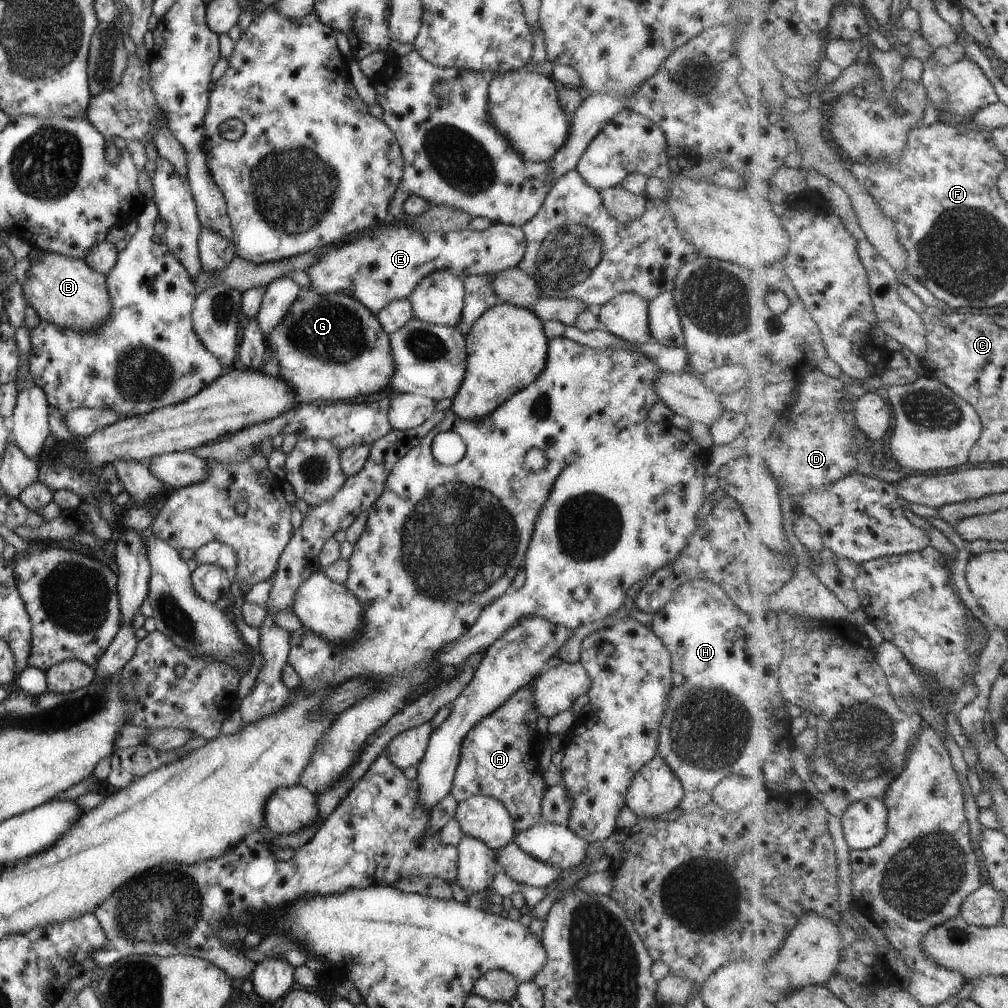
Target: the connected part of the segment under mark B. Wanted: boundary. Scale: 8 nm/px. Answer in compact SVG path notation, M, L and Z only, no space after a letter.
M42 251L38 260L29 260L26 278L22 281L22 294L40 320L61 328L94 331L107 318L111 305L104 276L89 268L83 259Z

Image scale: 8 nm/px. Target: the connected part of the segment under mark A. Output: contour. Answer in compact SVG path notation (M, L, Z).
M531 682L515 689L507 700L478 720L465 733L455 767L450 796L457 802L476 794L487 795L505 805L512 818L515 832L541 822L540 802L546 788L538 773L541 738L538 736L530 688Z

